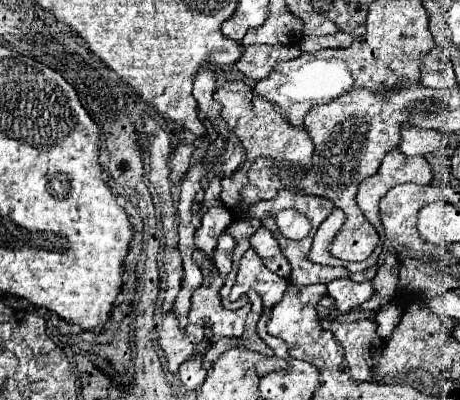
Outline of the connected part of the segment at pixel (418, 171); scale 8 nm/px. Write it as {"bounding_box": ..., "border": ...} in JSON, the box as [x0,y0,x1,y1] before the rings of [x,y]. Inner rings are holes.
{"bounding_box":[359,149,431,241],"border":[[[393,149],[383,157],[377,173],[359,183],[359,191],[373,191],[373,223],[381,235],[381,241],[383,241],[383,227],[379,221],[377,203],[391,187],[399,183],[407,183],[407,181],[427,185],[431,181],[431,167],[427,159],[421,155],[405,157],[403,153]]]}

